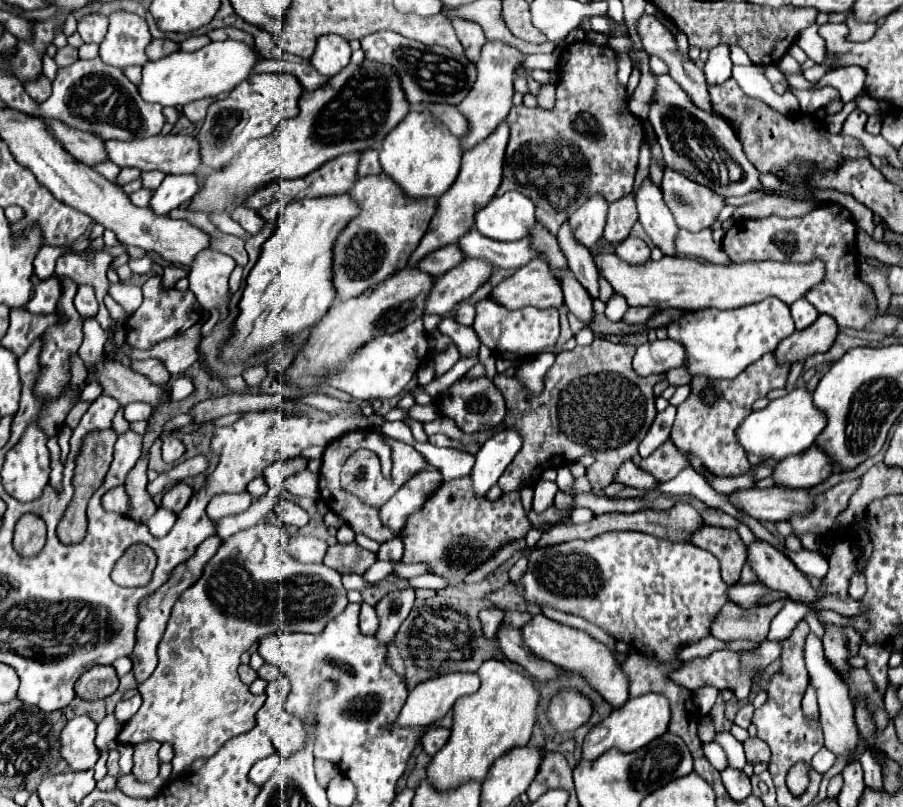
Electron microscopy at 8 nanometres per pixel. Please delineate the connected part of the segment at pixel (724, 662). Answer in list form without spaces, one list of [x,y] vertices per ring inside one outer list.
[[[715,650],[707,658],[695,658],[683,662],[677,670],[669,674],[669,678],[695,692],[701,686],[715,686],[719,690],[731,690],[737,700],[745,700],[751,694],[751,686],[755,680],[755,670],[743,670],[739,662],[739,654],[731,650]]]

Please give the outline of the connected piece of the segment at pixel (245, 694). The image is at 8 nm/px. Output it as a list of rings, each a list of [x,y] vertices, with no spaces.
[[[255,524],[225,540],[217,554],[207,562],[203,576],[175,602],[165,634],[159,642],[159,666],[151,678],[137,688],[143,696],[143,704],[139,712],[125,722],[117,738],[119,742],[169,742],[175,750],[175,758],[171,762],[173,774],[179,776],[195,760],[211,758],[227,740],[245,734],[255,726],[255,714],[263,706],[265,696],[251,694],[249,686],[239,680],[239,656],[261,638],[279,630],[289,628],[289,632],[319,634],[327,622],[339,616],[349,604],[341,584],[341,574],[325,564],[301,564],[299,560],[291,558],[281,548],[287,538],[289,534],[283,526]]]

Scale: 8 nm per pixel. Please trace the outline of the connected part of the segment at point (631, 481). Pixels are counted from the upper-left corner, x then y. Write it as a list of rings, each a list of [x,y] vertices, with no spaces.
[[[631,460],[623,462],[623,466],[619,466],[615,482],[617,484],[623,484],[623,486],[635,486],[635,488],[651,488],[651,486],[657,486],[657,480],[651,474],[639,470]]]

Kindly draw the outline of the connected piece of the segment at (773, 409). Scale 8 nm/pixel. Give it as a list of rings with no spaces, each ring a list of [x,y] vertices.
[[[799,386],[799,388],[791,390],[789,394],[785,394],[783,398],[769,402],[767,408],[751,412],[739,426],[737,436],[739,436],[739,444],[745,448],[745,452],[749,456],[749,462],[753,466],[757,466],[769,458],[783,460],[791,454],[801,454],[815,442],[815,438],[823,432],[825,426],[827,426],[825,412],[813,404],[811,392],[805,386]]]

